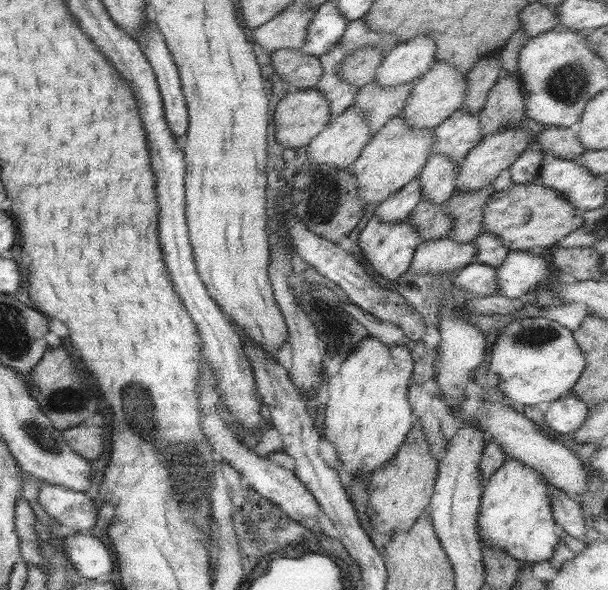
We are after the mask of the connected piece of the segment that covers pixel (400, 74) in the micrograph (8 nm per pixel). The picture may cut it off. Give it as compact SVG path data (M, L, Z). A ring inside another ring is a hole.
M428 35L397 43L384 54L374 81L384 87L394 87L418 79L435 62L433 51L434 43Z

